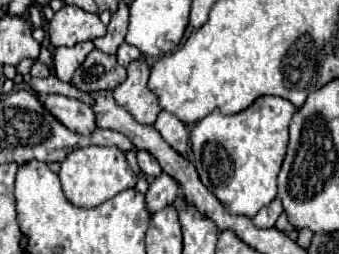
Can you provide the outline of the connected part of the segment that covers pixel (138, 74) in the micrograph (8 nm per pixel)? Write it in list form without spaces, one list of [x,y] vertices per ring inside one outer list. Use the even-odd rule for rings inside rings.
[[[132,61],[128,65],[128,77],[114,89],[114,99],[124,107],[138,123],[154,123],[160,107],[156,95],[148,89],[150,67],[144,61]]]

